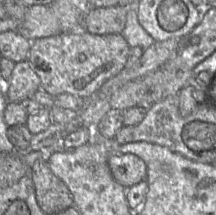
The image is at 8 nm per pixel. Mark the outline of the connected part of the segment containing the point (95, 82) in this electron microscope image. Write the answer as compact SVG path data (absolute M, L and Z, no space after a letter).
M87 31L62 32L32 41L28 59L41 80L41 89L52 96L69 93L90 99L110 78L125 68L130 46L121 34L96 35Z

